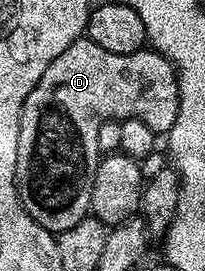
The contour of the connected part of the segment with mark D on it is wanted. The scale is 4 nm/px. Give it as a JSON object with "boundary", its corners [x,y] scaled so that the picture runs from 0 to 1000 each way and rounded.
{"boundary":[[[429,140],[371,148],[229,258],[210,288],[132,347],[93,450],[93,554],[83,557],[83,712],[107,760],[249,860],[346,849],[366,819],[439,793],[444,701],[473,624],[483,565],[473,513],[483,465],[532,443],[576,450],[620,435],[678,435],[717,450],[737,480],[771,494],[815,494],[854,465],[873,406],[873,317],[844,232],[805,207],[741,185],[683,185],[649,196],[541,196],[502,185]]]}

